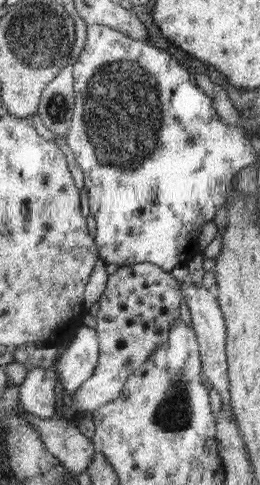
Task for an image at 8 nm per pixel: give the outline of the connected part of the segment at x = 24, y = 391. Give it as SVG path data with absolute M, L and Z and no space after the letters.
M53 367L46 370L34 368L32 372L27 372L18 388L20 404L25 412L42 419L57 416L56 383L57 375Z

